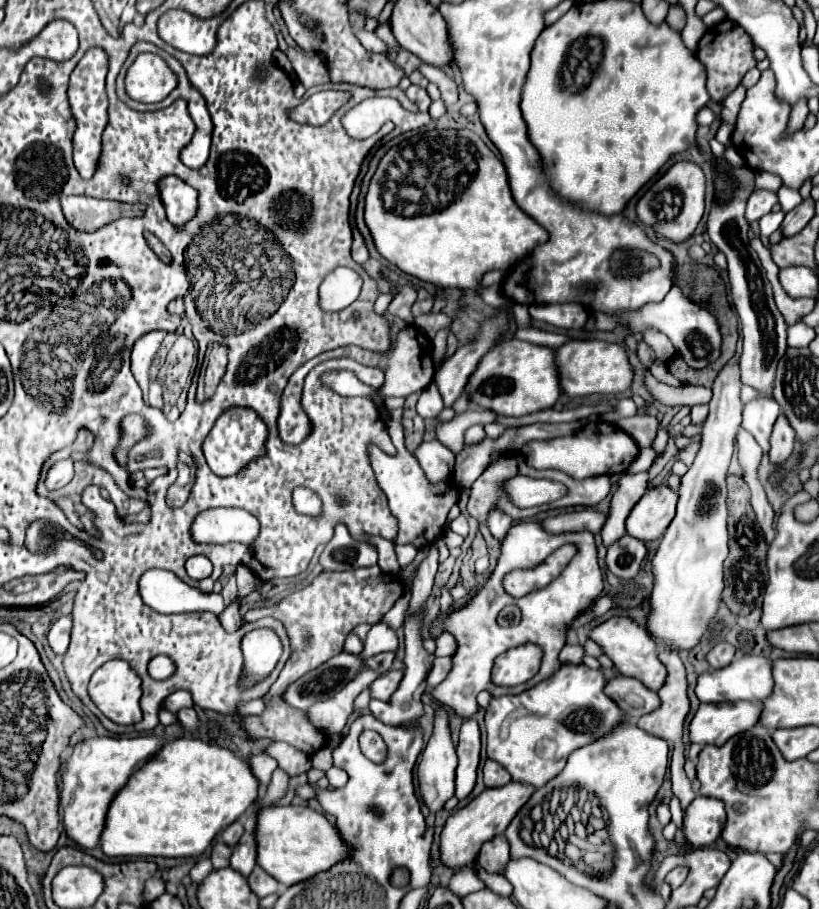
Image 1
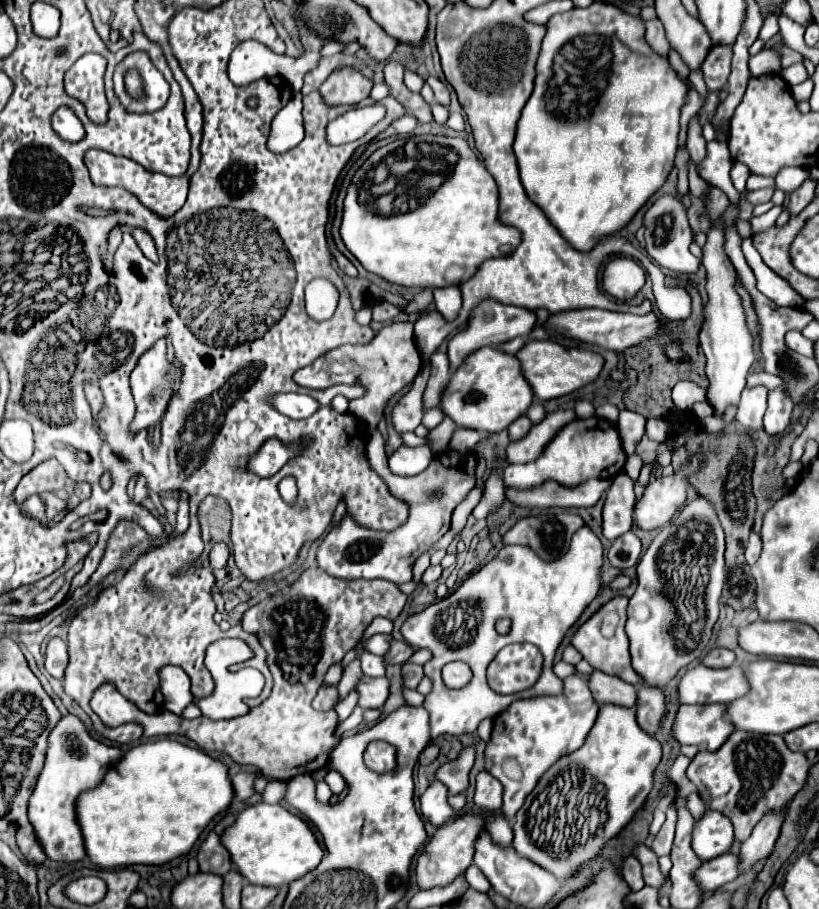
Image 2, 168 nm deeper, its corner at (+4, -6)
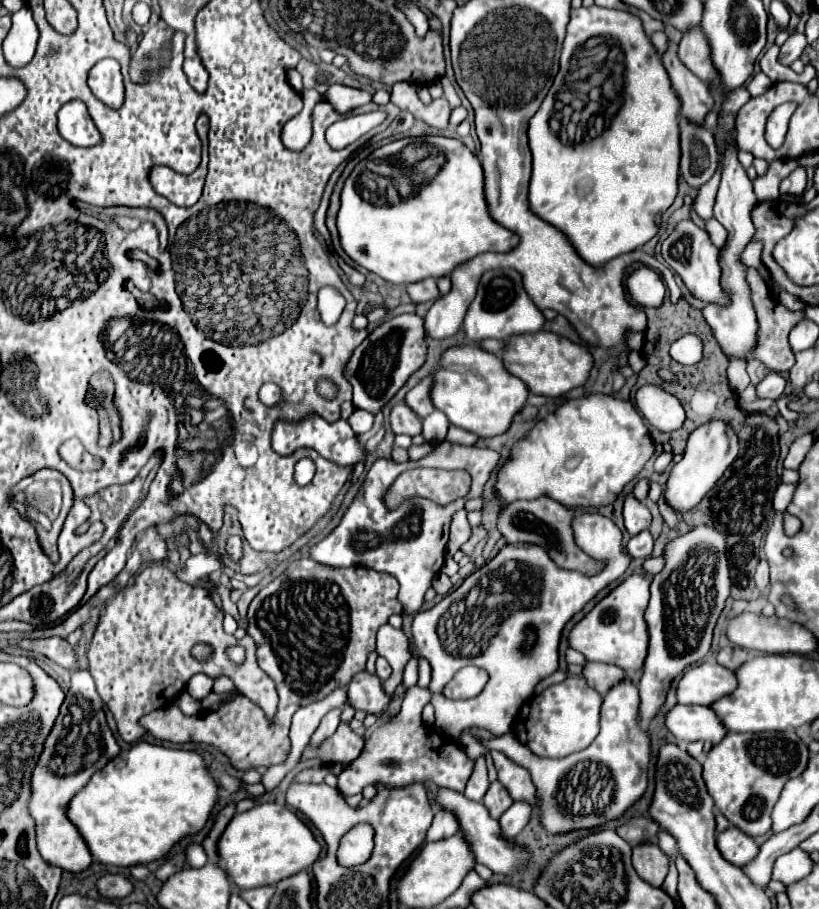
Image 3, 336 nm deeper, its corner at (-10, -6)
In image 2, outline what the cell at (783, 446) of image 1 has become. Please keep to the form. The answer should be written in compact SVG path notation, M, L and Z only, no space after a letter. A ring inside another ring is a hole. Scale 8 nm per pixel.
M782 387L770 391L768 395L768 409L764 415L764 429L770 437L780 437L786 433L786 429L792 425L790 415L792 415L792 403L786 399L786 393Z

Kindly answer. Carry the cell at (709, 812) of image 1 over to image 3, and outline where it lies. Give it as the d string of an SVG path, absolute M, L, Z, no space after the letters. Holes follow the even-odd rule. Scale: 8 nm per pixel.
M728 827L724 833L718 833L716 841L718 841L716 845L720 847L720 853L724 855L724 859L728 859L730 863L738 867L746 867L760 851L754 839L740 833L736 827Z

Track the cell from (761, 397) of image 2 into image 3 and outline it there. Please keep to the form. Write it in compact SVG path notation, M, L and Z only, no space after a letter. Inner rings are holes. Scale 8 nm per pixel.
M768 373L760 383L758 383L758 395L760 399L780 399L786 387L786 379L780 373Z

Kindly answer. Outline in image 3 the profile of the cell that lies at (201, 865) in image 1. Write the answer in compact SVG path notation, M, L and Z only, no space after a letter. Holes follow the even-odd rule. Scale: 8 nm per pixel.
M190 843L184 853L186 853L186 863L188 863L190 867L204 867L204 865L206 865L206 853L204 853L202 845Z

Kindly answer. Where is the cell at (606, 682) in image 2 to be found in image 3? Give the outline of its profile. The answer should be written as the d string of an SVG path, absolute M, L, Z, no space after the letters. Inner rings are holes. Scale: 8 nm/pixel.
M586 661L582 675L586 683L600 695L608 693L610 687L616 685L620 679L626 679L626 673L620 667L608 665L608 663L594 663L594 661Z

